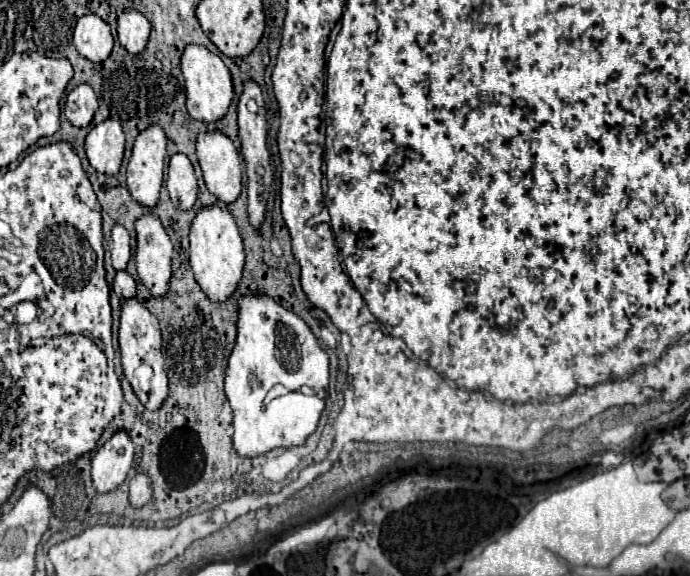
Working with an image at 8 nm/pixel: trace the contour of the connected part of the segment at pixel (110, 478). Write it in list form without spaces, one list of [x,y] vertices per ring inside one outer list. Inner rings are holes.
[[[116,431],[92,457],[92,483],[98,493],[116,489],[134,463],[134,443],[126,431]]]

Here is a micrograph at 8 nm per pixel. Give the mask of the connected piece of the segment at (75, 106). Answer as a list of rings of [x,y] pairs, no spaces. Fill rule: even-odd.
[[[82,83],[68,93],[64,115],[72,125],[76,125],[76,127],[90,125],[96,111],[98,111],[98,99],[90,85]]]

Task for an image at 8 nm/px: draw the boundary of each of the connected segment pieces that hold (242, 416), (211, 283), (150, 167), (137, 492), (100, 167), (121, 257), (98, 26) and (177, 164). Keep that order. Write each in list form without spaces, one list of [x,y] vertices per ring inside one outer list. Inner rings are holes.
[[[254,291],[248,295],[238,297],[238,335],[236,335],[236,345],[228,357],[228,369],[226,369],[226,379],[224,379],[224,391],[226,397],[230,401],[232,407],[233,419],[232,426],[234,433],[232,436],[233,449],[236,453],[244,455],[244,457],[254,457],[254,455],[262,455],[266,451],[276,448],[290,448],[303,445],[306,440],[316,430],[314,425],[306,427],[280,427],[274,429],[270,419],[262,419],[262,403],[270,403],[276,397],[284,397],[284,395],[306,395],[302,393],[302,387],[312,389],[312,395],[324,395],[324,409],[326,398],[328,396],[328,388],[330,381],[329,356],[318,343],[318,339],[314,337],[314,333],[310,331],[310,327],[292,311],[284,309],[280,303],[276,303],[270,295],[262,293],[262,291]]]
[[[222,203],[206,205],[194,217],[190,229],[190,265],[196,281],[210,299],[228,299],[234,293],[236,283],[240,283],[244,267],[242,237],[234,215]]]
[[[158,123],[140,131],[134,141],[128,163],[128,191],[138,203],[146,207],[154,207],[158,203],[166,159],[166,141],[166,133]]]
[[[138,473],[130,481],[130,503],[134,507],[142,507],[152,499],[152,481],[146,473]]]
[[[106,119],[86,135],[86,155],[98,173],[118,175],[124,157],[124,131],[118,119]]]
[[[114,225],[112,235],[108,239],[108,249],[112,253],[112,265],[114,269],[126,269],[130,259],[130,235],[124,225]]]
[[[84,15],[76,23],[72,43],[82,57],[94,63],[102,63],[112,51],[110,25],[98,15]]]
[[[176,153],[170,157],[166,187],[170,199],[174,201],[174,205],[178,205],[178,209],[190,209],[194,205],[198,185],[196,185],[194,167],[184,153]]]

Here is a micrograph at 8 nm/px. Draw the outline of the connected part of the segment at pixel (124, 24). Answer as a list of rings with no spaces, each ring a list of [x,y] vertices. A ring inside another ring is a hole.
[[[128,9],[118,15],[118,39],[122,47],[126,47],[132,55],[140,53],[146,47],[150,29],[150,21],[140,11]]]

